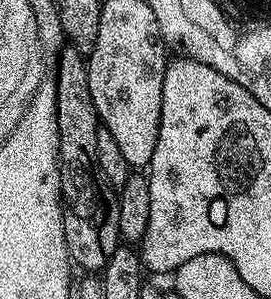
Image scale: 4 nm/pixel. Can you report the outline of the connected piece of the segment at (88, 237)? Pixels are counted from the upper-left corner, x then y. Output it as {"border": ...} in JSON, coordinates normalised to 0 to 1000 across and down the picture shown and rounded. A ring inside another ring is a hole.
{"border":[[[251,151],[218,174],[207,204],[199,261],[221,475],[221,662],[236,682],[251,860],[292,903],[299,893],[299,910],[369,913],[450,813],[435,766],[432,642],[399,615],[362,552],[362,445],[376,415],[354,388],[347,324],[332,324],[314,174]]]}

